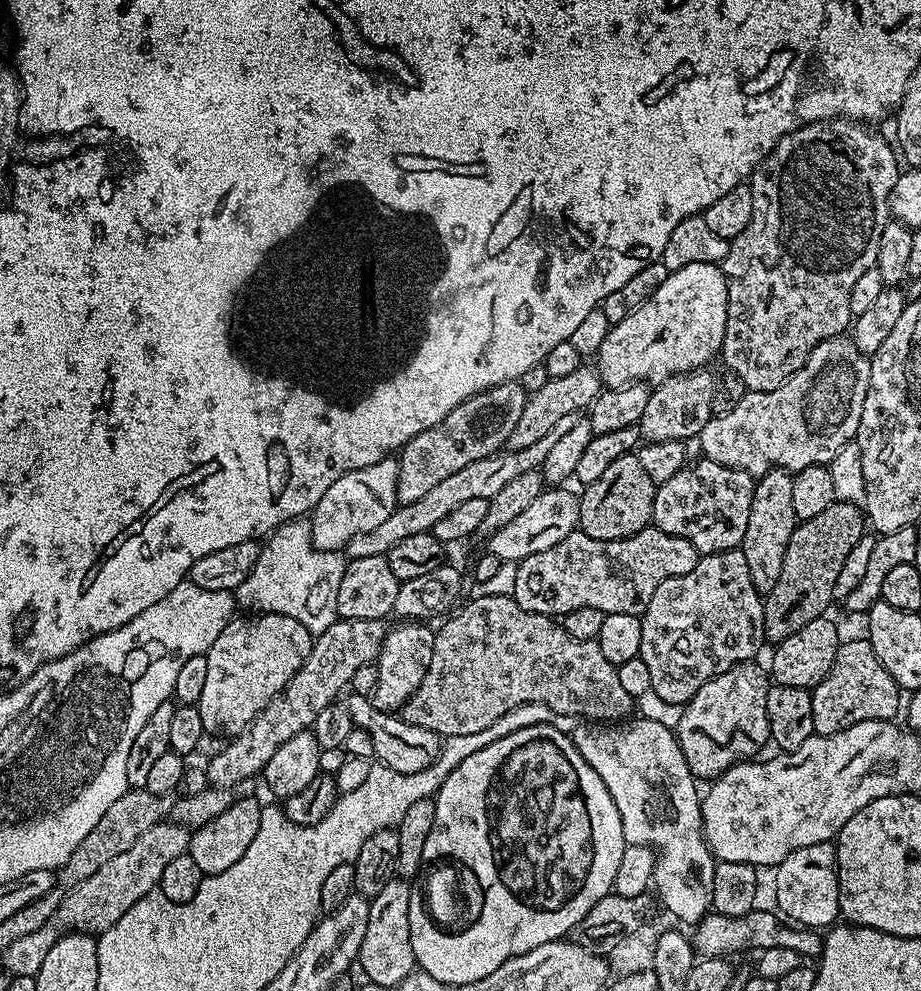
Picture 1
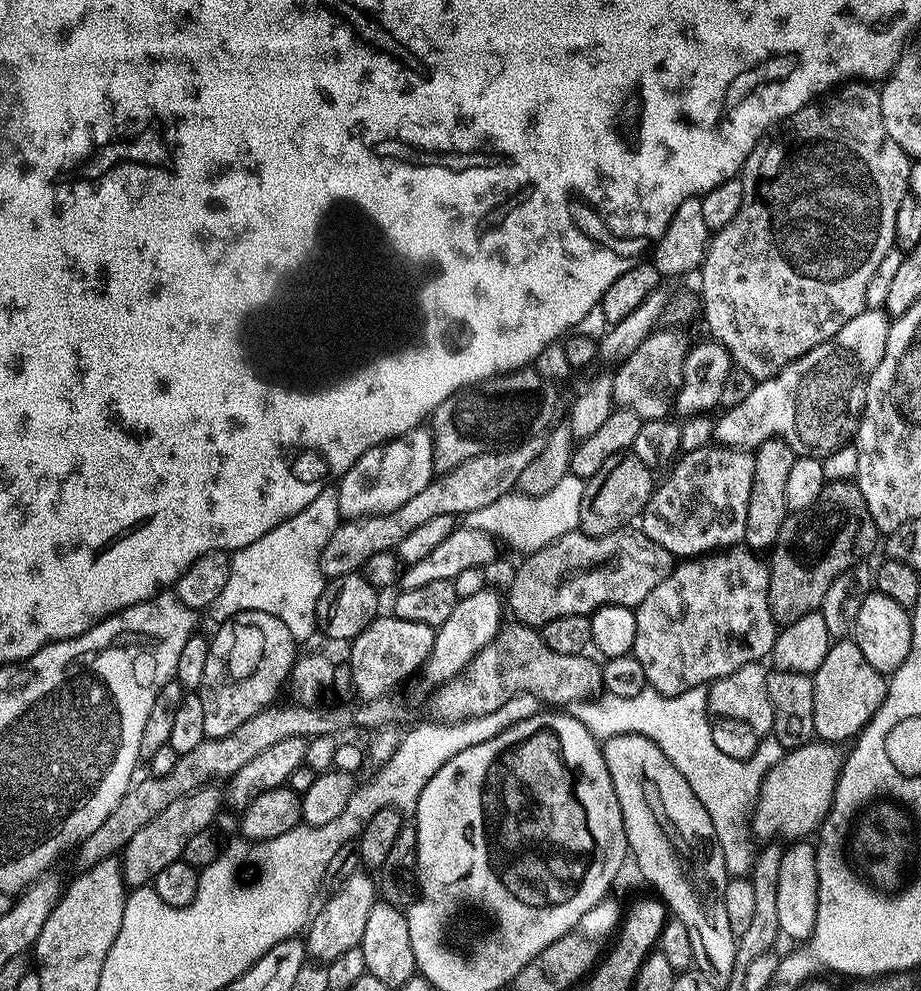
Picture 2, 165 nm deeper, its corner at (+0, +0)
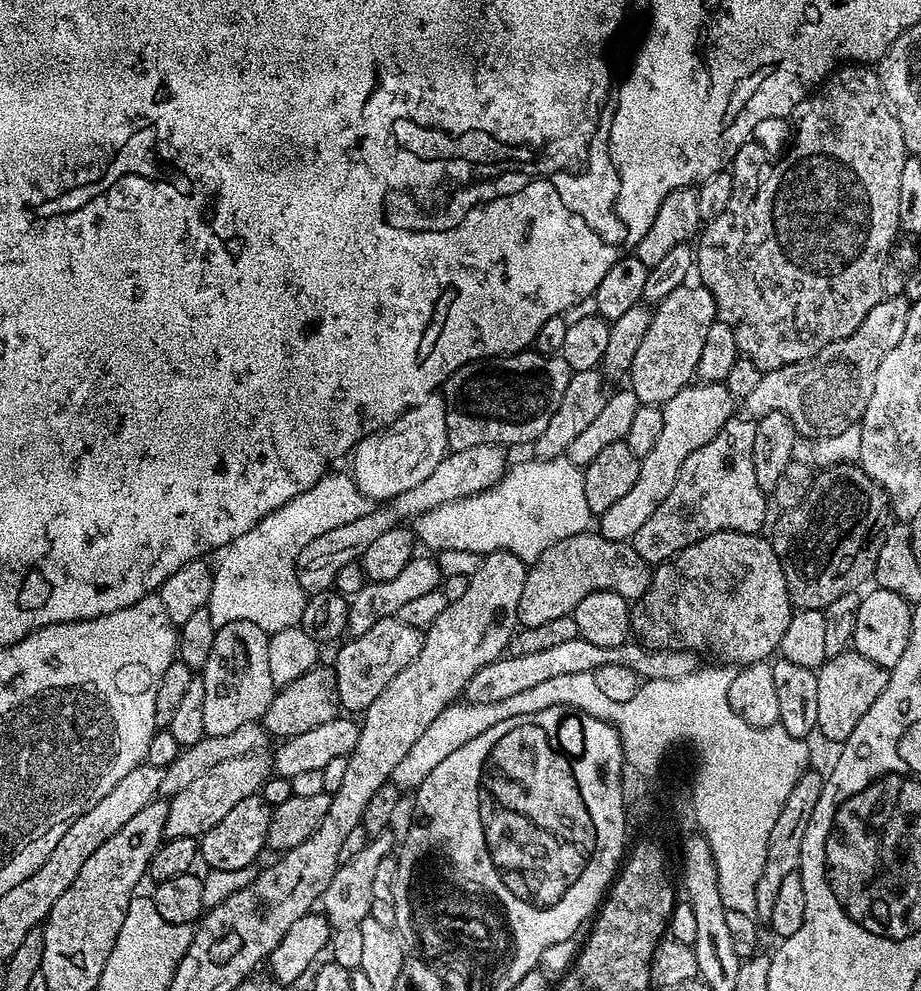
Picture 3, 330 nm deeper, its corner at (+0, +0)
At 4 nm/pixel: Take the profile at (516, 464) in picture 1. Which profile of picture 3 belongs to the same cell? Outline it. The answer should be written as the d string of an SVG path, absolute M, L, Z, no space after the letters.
M483 444L457 452L449 451L442 462L438 462L438 467L423 482L418 482L418 486L402 490L402 494L391 502L373 507L362 518L354 518L354 522L346 522L346 526L338 526L338 530L329 530L327 534L322 534L322 538L314 538L296 559L296 573L302 590L306 594L329 591L335 585L338 570L364 556L367 548L381 534L386 534L386 530L397 527L401 522L411 521L443 503L470 498L495 487L510 467L510 459L504 452L507 451L502 444Z

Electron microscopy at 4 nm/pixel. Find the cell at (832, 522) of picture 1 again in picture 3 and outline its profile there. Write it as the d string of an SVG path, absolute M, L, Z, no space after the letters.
M835 464L819 469L812 477L810 494L806 494L802 506L794 506L789 512L781 511L779 515L770 539L774 554L778 554L782 562L782 574L786 574L786 590L793 609L823 610L830 602L842 598L842 594L863 589L863 584L873 579L878 550L882 550L890 523L890 505L882 486L856 464Z

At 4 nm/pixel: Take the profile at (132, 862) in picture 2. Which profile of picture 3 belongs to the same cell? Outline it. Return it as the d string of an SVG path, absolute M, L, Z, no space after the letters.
M263 751L251 752L242 758L230 758L226 762L218 762L218 766L206 770L206 774L201 774L195 782L190 782L186 790L171 797L168 800L165 837L170 840L179 836L202 837L206 834L206 830L218 826L218 822L222 822L222 818L226 818L226 814L230 814L230 810L234 810L234 806L242 802L242 798L257 795L274 768L273 761L269 757L267 760L264 755Z

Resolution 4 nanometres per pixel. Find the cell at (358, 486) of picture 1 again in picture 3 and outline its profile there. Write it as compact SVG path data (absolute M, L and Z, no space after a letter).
M440 394L428 396L403 412L396 421L386 425L382 432L375 432L356 443L350 453L350 475L367 500L391 502L402 490L410 490L423 482L438 462L449 451L446 438L446 406Z

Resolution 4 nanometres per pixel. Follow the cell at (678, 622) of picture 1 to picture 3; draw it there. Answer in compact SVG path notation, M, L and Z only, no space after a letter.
M750 532L710 534L672 559L655 565L646 594L631 605L631 635L646 648L686 650L697 654L712 651L721 656L719 659L723 663L733 666L767 661L779 649L794 609L786 590L782 562L778 554L774 554L771 539L764 537L763 540L762 537Z

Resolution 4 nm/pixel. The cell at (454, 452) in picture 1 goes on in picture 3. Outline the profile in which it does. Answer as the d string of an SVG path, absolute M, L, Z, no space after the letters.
M535 350L511 352L509 356L462 366L442 385L449 449L457 452L483 444L531 445L546 430L554 410L558 410L572 374L559 354L543 356Z

